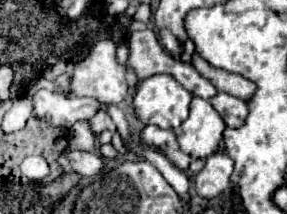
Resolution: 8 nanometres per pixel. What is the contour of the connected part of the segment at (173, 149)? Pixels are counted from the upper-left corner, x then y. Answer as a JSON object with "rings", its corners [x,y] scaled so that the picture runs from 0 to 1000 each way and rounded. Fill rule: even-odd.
{"rings":[[[509,589],[495,607],[488,645],[495,645],[495,673],[516,673],[516,682],[557,701],[564,720],[578,720],[578,738],[592,757],[606,757],[627,794],[655,794],[655,766],[669,738],[627,701],[599,607],[564,607],[551,589]]]}

